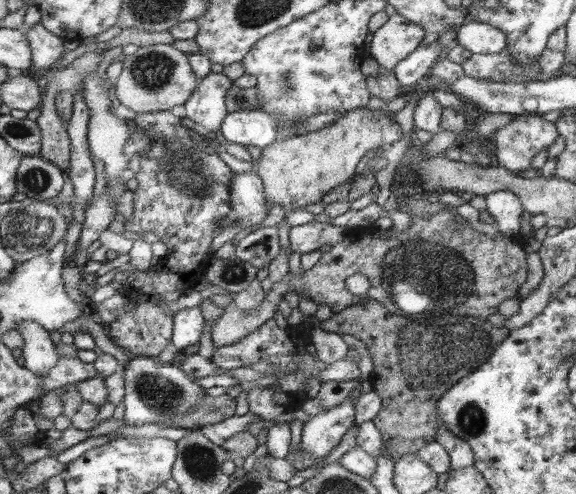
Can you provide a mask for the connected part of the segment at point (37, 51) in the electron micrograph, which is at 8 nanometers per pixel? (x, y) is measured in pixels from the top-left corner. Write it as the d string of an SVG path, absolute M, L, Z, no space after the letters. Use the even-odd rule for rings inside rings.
M42 23L30 28L23 28L26 37L29 38L29 44L32 46L32 68L52 69L57 67L64 54L64 42L66 39L50 33Z

